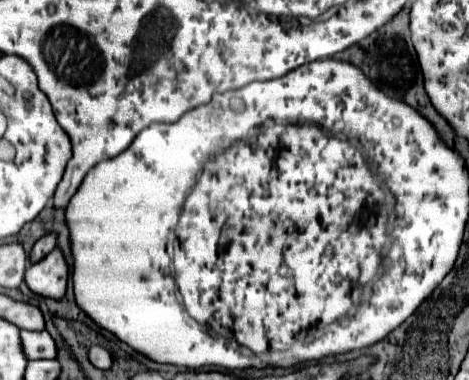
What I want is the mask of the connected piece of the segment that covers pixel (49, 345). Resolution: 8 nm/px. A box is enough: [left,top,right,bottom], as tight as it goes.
[21,331,55,361]

